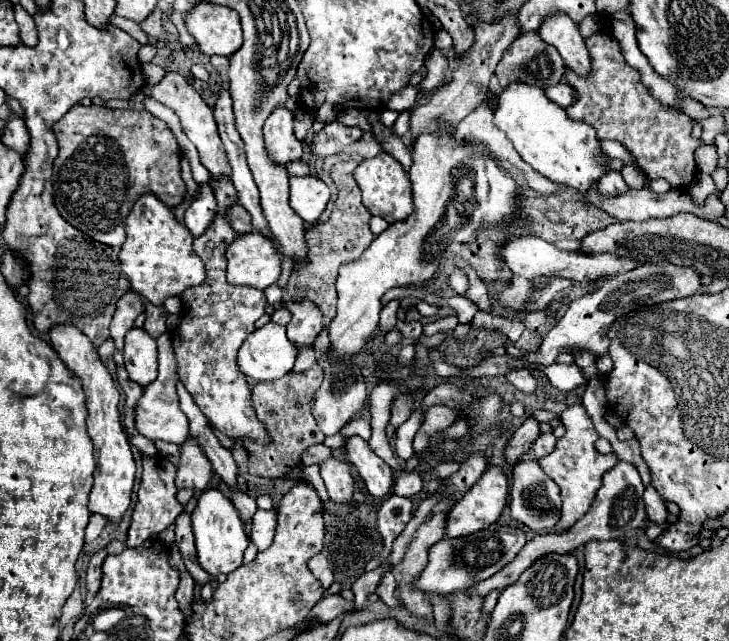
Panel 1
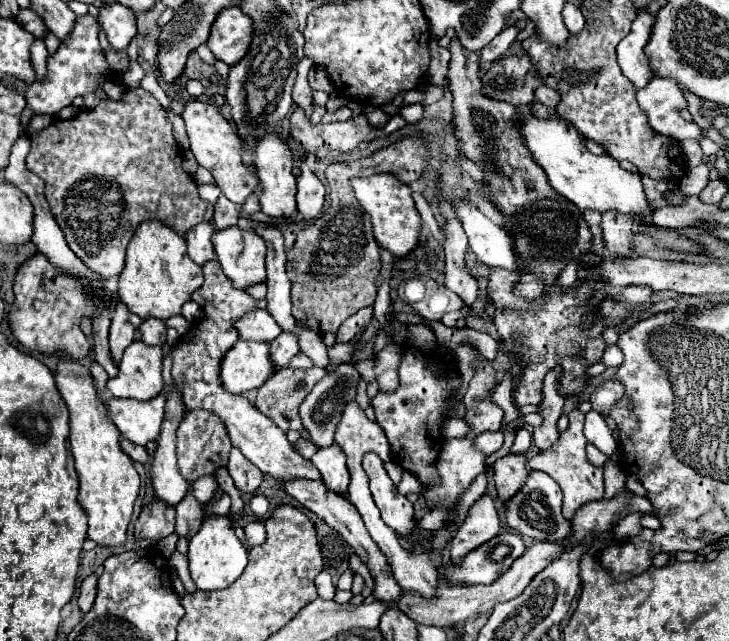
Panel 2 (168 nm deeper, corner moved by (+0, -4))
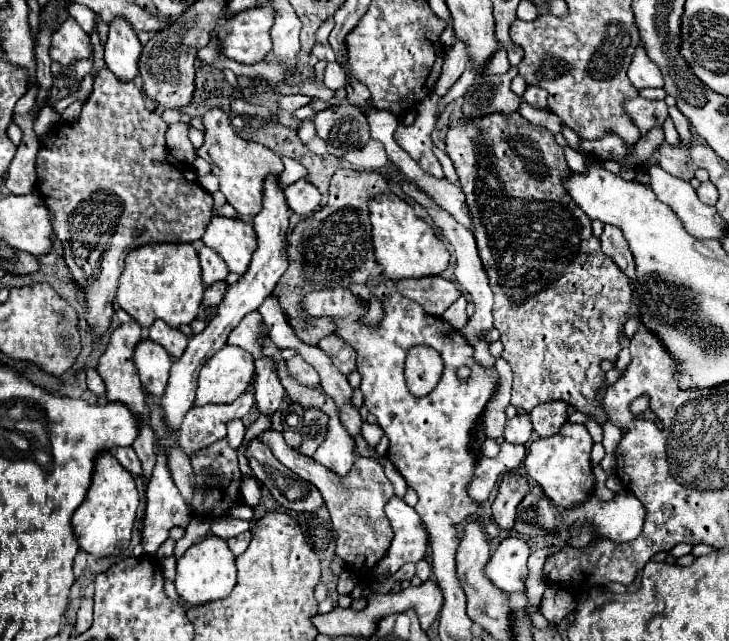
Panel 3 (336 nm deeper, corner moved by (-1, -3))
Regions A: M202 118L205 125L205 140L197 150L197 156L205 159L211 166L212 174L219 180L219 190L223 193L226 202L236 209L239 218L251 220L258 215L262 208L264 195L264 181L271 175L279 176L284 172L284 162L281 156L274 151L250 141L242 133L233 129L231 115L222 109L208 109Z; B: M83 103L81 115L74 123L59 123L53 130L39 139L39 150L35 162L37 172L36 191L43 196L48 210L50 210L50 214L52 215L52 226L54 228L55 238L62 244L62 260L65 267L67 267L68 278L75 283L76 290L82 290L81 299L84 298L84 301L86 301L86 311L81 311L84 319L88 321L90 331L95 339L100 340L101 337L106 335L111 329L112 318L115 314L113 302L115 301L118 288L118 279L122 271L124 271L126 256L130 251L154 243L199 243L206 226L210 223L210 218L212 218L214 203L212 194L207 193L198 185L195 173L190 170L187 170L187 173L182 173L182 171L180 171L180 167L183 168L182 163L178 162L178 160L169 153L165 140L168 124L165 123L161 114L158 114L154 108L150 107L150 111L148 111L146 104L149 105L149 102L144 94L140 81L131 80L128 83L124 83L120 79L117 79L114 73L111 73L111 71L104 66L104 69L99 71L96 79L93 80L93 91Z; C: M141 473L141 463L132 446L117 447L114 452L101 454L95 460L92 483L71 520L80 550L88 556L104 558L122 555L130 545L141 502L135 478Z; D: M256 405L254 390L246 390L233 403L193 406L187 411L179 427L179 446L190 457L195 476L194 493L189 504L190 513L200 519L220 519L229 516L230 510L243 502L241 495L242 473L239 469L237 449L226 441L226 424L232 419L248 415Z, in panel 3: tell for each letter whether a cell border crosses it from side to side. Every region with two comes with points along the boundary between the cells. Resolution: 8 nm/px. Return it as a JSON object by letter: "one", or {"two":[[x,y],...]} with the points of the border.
{"A":"one","B":"one","C":{"two":[[113,452],[117,462],[134,478]]},"D":{"two":[[224,438],[201,447],[189,456]]}}

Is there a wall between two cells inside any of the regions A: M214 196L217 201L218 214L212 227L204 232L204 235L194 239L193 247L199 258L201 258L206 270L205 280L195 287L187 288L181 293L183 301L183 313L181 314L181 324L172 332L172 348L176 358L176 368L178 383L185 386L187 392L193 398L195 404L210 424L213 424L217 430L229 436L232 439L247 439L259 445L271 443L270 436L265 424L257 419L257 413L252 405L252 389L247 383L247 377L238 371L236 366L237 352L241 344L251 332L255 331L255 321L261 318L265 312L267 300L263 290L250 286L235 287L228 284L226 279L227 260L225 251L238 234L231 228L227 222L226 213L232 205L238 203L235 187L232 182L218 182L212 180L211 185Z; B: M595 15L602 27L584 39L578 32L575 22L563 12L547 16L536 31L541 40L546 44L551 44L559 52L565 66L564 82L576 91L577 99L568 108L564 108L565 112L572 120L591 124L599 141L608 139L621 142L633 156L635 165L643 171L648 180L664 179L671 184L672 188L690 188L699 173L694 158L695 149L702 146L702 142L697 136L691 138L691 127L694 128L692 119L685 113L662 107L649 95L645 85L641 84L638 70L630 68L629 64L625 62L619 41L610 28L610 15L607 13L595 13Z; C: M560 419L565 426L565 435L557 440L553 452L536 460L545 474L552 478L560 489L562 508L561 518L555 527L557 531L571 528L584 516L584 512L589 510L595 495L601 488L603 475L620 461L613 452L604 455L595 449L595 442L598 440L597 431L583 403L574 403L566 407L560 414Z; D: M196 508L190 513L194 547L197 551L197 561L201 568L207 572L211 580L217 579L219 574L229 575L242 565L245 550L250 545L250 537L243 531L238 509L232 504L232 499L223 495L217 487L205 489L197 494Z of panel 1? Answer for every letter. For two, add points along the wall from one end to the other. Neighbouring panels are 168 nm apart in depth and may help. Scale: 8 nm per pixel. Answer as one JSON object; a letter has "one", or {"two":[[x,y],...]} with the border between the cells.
{"A":"one","B":{"two":[[584,39],[584,46],[590,59],[589,73],[582,76],[568,66],[565,67]]},"C":"one","D":"one"}

